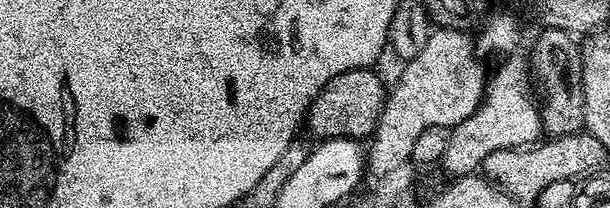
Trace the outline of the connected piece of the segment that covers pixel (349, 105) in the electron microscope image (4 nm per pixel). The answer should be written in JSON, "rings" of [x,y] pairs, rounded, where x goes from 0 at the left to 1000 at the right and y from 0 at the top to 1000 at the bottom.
{"rings":[[[610,327],[577,332],[562,361],[549,361],[530,438],[513,481],[503,548],[503,620],[520,668],[598,668],[613,644],[613,620],[630,524],[634,462],[634,409]]]}

